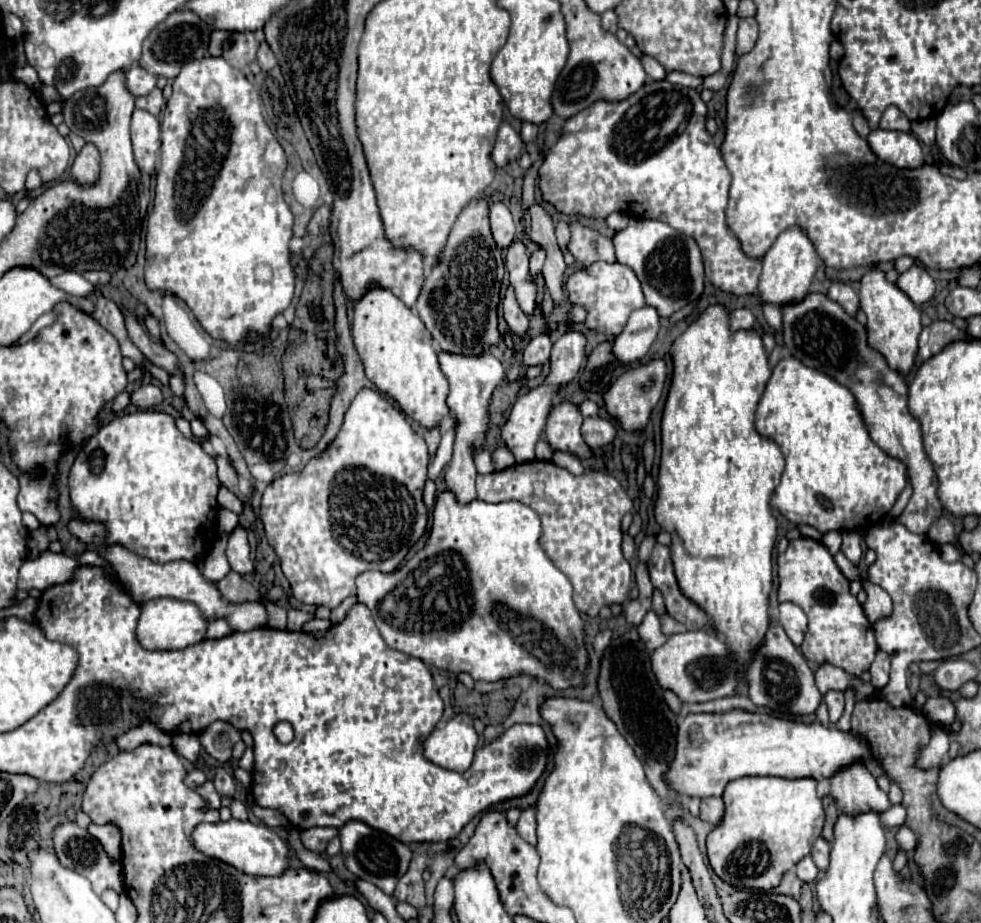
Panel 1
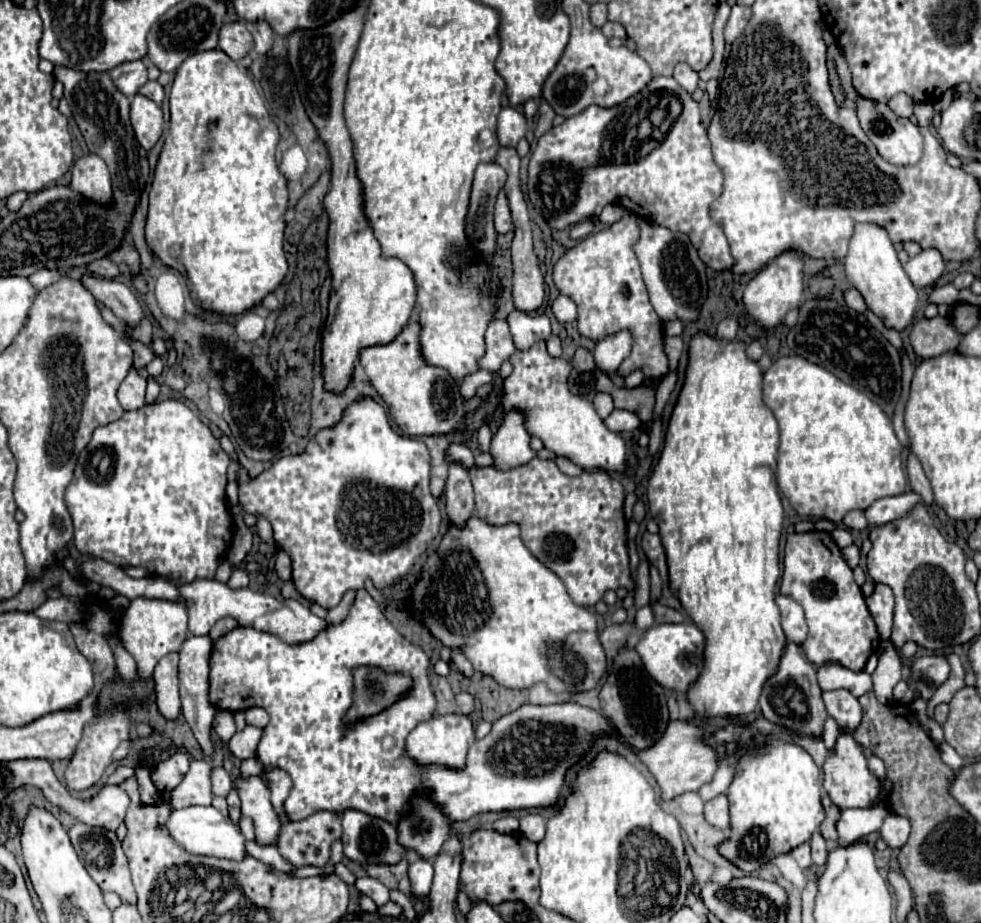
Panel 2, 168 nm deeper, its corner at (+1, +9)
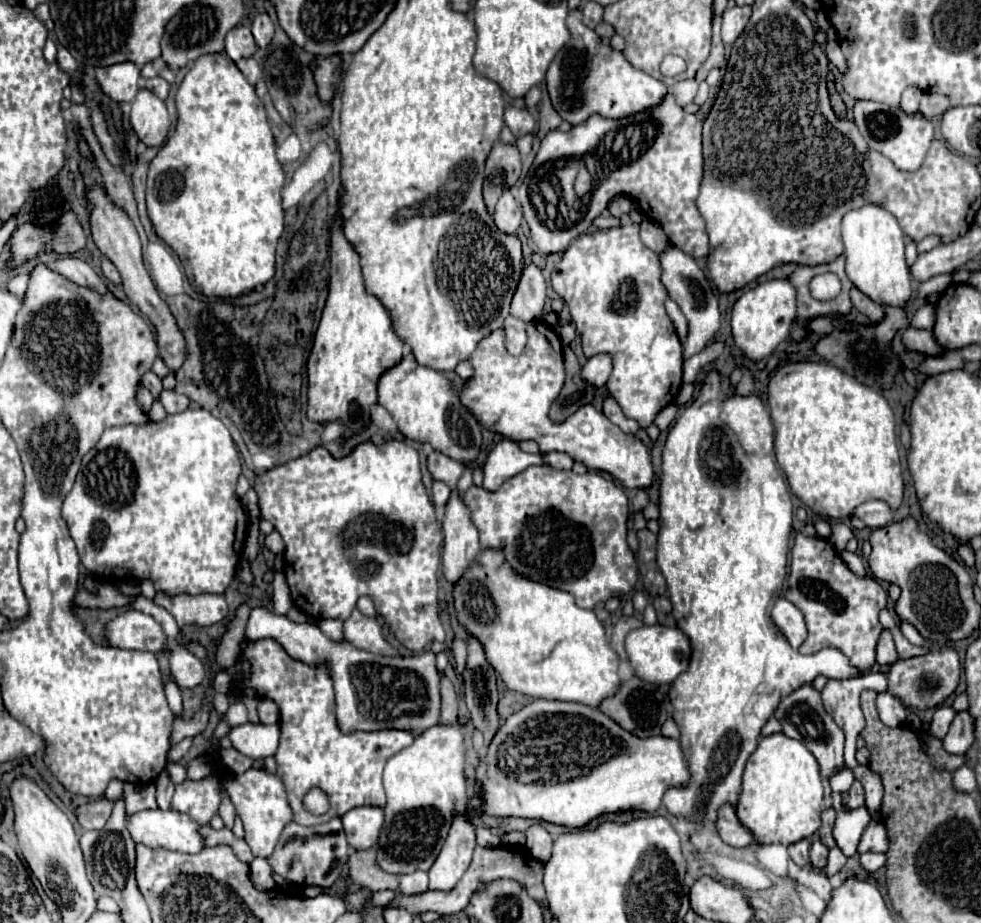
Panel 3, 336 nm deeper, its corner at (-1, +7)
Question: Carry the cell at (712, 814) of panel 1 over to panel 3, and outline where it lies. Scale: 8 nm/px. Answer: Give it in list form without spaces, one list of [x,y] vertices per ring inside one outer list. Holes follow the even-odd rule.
[[[725,804],[721,806],[719,810],[719,818],[717,818],[717,830],[719,830],[719,836],[723,842],[735,846],[735,848],[745,848],[745,846],[751,846],[755,842],[751,830],[747,830],[737,814],[735,814],[735,808]]]

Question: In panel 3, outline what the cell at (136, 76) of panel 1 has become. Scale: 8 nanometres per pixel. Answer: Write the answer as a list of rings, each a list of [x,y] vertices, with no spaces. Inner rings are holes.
[[[131,62],[113,64],[107,68],[95,68],[95,78],[99,84],[99,90],[105,96],[111,96],[115,102],[131,102],[137,94],[137,80],[139,80],[139,68]]]

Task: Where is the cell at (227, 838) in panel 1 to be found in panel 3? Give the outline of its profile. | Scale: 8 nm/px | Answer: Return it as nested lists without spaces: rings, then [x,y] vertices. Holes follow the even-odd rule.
[[[143,810],[127,816],[127,830],[135,842],[149,848],[167,848],[175,852],[195,854],[203,848],[199,824],[187,814],[175,810]]]

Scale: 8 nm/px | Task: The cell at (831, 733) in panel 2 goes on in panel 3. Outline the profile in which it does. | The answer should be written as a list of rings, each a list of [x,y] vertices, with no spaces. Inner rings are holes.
[[[839,770],[835,776],[831,776],[829,778],[829,784],[831,784],[831,788],[833,788],[833,792],[835,794],[839,794],[839,796],[843,796],[843,792],[847,792],[847,788],[851,788],[851,784],[853,784],[853,776],[851,776],[851,770]]]

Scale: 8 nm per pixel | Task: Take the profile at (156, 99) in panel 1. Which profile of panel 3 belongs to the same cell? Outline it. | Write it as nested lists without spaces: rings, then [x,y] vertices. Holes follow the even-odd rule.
[[[155,76],[155,78],[149,78],[147,80],[147,90],[151,90],[153,94],[157,94],[159,98],[167,98],[167,92],[169,92],[169,82],[161,76]]]

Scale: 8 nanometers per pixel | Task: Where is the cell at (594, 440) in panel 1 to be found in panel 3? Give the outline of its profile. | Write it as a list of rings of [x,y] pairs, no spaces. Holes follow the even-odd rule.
[[[621,216],[623,226],[611,230],[597,230],[579,236],[565,252],[563,260],[551,274],[555,292],[569,304],[577,332],[583,338],[583,352],[587,358],[597,354],[609,354],[613,360],[613,372],[607,380],[611,398],[617,400],[625,416],[639,422],[641,428],[653,424],[659,410],[673,404],[683,384],[683,348],[671,318],[665,312],[667,290],[661,282],[659,256],[649,250],[639,238],[639,226]]]

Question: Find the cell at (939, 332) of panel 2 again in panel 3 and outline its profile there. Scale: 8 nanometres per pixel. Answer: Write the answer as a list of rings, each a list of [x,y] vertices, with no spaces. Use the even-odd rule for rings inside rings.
[[[907,328],[901,336],[905,348],[909,350],[917,350],[919,354],[925,354],[925,356],[937,356],[943,352],[943,348],[935,342],[935,336],[931,330],[915,330],[915,328]]]

